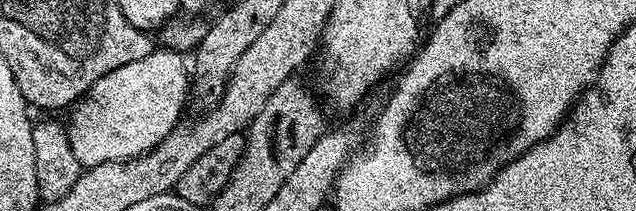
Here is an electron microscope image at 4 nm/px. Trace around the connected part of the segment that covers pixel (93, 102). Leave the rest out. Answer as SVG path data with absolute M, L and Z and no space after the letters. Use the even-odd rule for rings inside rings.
M153 48L146 56L142 56L142 60L134 60L134 64L122 64L122 68L114 68L110 72L106 72L106 76L102 76L86 91L84 97L71 107L70 113L72 115L66 118L70 148L74 152L74 156L78 156L81 167L87 168L98 164L106 164L107 162L129 162L132 158L140 158L146 152L153 150L159 142L166 140L168 133L181 121L182 115L180 113L184 110L184 101L190 98L190 66L187 61L184 63L184 58L185 55L179 50Z

